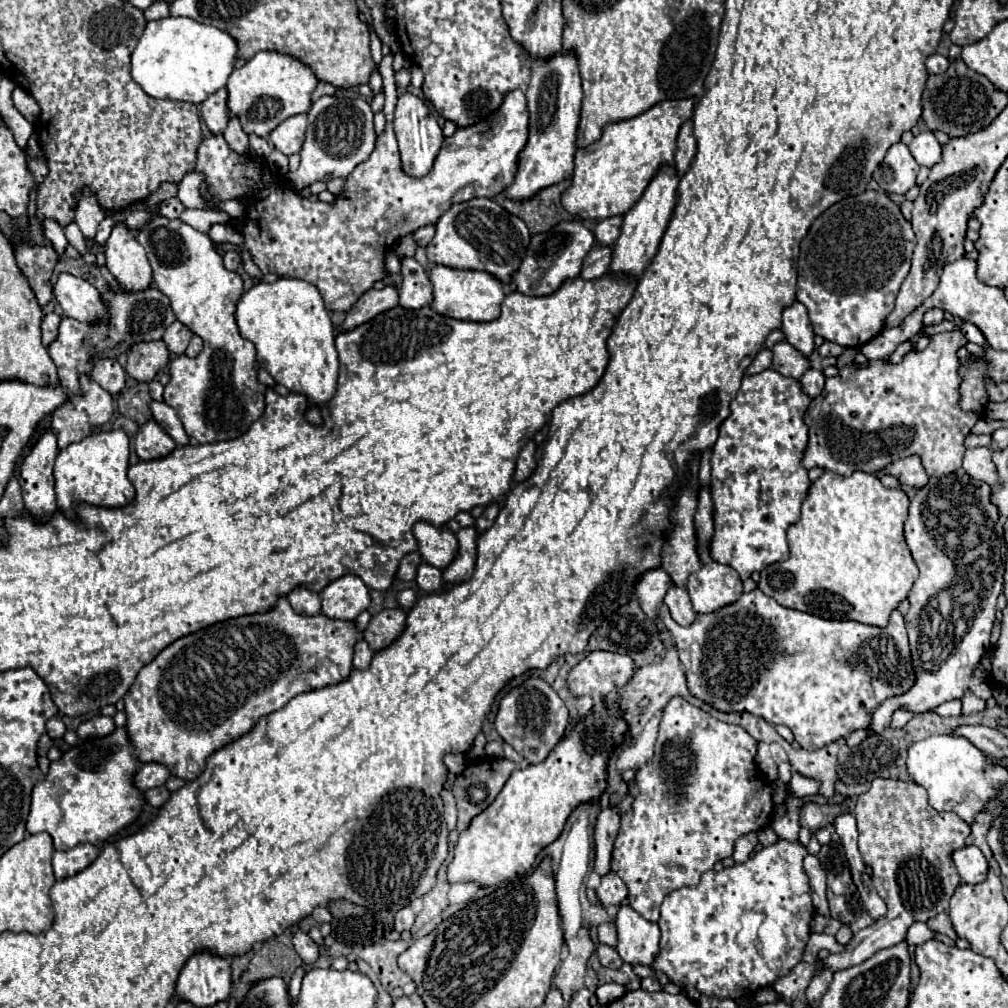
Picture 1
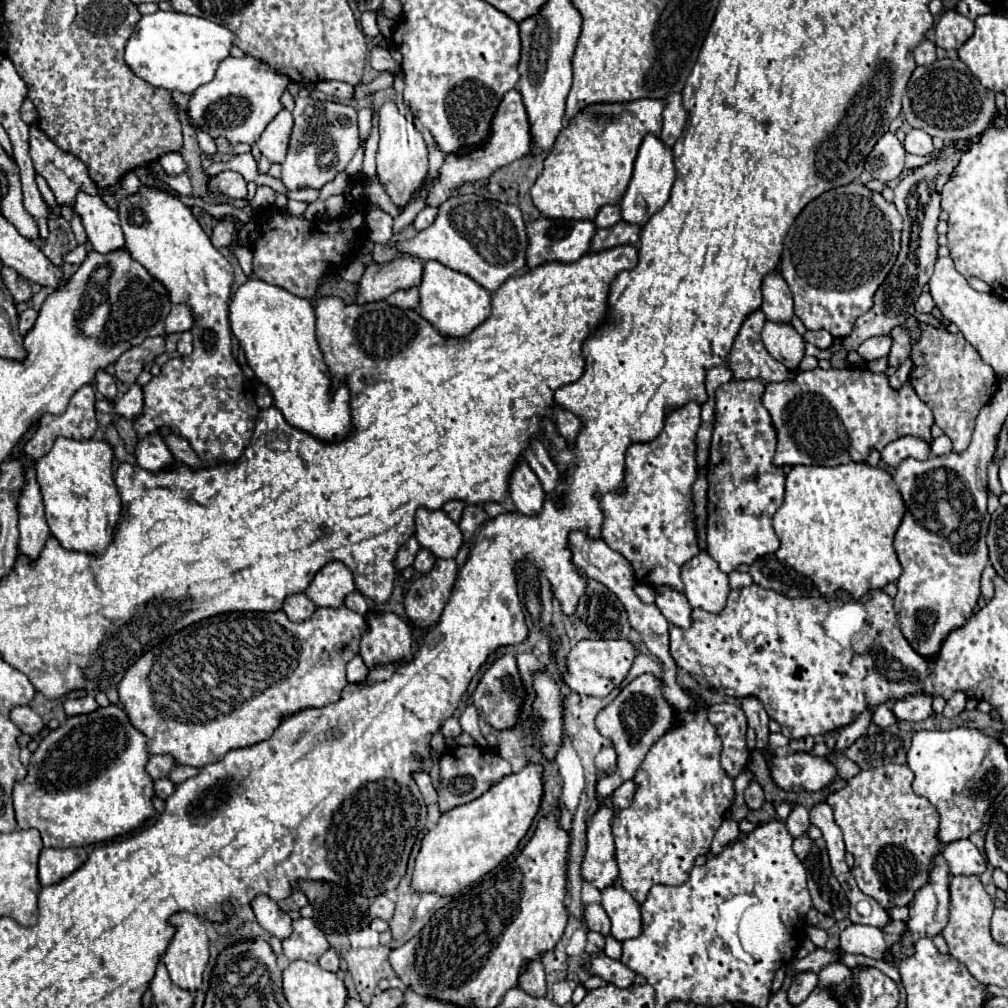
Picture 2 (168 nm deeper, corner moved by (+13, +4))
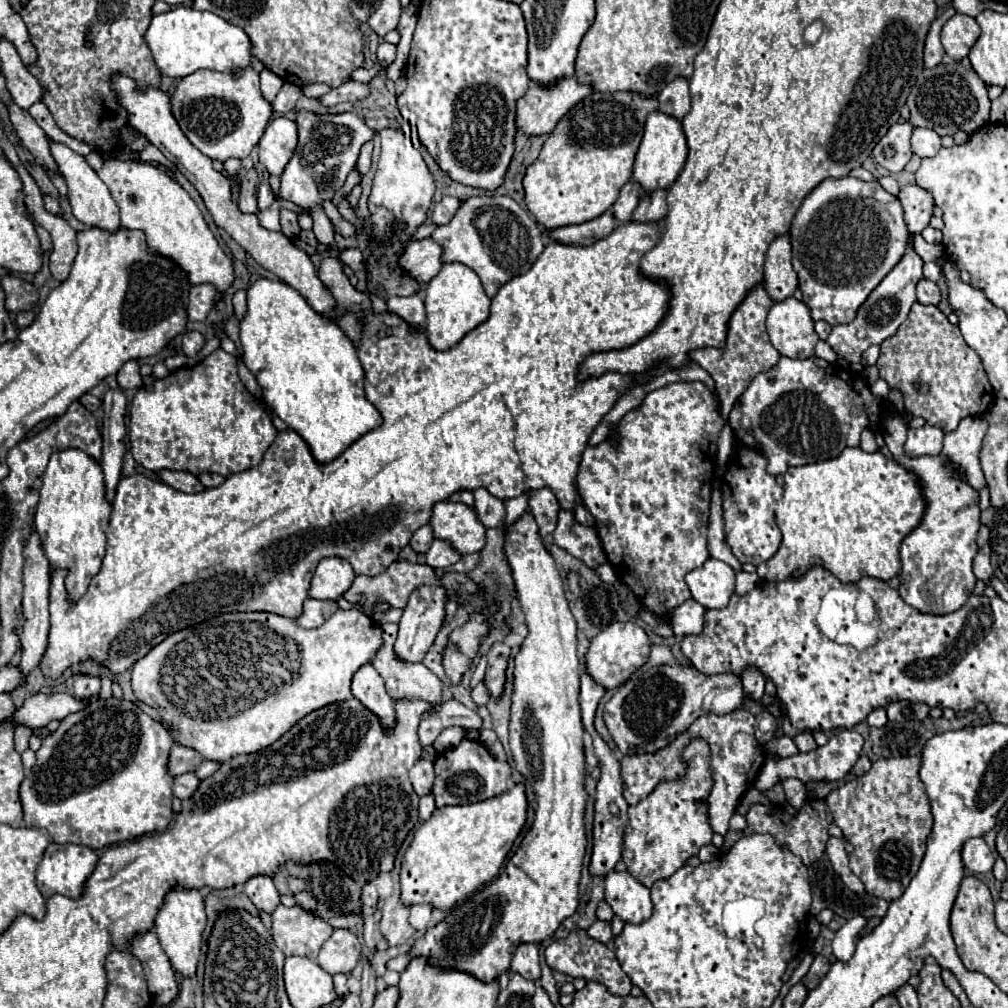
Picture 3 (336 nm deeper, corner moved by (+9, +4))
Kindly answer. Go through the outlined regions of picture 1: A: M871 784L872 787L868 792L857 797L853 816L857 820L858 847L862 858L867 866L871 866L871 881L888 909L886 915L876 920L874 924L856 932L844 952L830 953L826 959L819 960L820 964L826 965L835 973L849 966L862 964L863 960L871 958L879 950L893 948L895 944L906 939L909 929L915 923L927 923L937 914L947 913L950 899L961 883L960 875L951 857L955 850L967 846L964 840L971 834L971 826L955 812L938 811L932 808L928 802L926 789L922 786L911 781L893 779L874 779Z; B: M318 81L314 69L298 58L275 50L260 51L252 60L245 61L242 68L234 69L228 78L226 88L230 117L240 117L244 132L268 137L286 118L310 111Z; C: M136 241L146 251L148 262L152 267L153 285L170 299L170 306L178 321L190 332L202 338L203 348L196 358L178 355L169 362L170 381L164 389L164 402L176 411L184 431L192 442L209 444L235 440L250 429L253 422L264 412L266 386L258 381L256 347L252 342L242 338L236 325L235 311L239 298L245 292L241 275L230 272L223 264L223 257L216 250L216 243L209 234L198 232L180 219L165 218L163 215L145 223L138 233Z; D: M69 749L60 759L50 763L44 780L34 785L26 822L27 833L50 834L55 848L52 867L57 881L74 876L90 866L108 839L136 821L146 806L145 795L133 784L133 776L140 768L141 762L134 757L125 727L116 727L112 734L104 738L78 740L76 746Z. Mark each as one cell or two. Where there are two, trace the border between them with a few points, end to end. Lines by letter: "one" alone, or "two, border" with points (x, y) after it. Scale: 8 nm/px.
A: one
B: one
C: one
D: two, border (98, 849), (87, 842), (78, 843), (68, 849), (55, 851)

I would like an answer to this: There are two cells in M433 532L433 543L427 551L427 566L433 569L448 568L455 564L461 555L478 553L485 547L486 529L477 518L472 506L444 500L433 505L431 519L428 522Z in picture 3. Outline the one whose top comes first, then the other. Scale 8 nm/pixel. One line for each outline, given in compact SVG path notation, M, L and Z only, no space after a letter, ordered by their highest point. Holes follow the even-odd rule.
M449 500L437 502L428 525L434 539L447 541L460 555L478 553L485 547L486 529L472 506Z
M433 539L433 543L431 543L426 555L426 564L433 569L446 569L461 558L459 552L456 552L450 543L437 539Z

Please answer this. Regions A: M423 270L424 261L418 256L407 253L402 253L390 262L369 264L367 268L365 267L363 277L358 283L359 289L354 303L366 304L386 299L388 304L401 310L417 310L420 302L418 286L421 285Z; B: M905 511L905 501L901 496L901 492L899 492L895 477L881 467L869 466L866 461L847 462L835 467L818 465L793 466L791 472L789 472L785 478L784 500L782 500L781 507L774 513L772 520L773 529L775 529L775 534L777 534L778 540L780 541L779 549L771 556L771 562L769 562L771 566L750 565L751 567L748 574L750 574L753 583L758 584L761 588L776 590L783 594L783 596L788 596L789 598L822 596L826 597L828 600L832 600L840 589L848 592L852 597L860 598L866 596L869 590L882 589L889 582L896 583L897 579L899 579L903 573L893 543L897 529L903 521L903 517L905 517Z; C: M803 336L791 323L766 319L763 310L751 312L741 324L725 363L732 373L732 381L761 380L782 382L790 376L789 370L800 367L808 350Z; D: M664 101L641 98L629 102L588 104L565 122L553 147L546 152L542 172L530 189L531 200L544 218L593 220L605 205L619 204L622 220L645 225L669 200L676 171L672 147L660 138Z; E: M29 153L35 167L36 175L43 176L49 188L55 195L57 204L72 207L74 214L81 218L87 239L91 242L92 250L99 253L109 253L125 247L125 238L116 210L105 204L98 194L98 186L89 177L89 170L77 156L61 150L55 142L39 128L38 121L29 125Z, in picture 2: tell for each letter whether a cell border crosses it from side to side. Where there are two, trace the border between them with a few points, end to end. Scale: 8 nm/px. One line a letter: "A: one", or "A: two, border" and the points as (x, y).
A: two, border (417, 287), (397, 289), (386, 299)
B: one
C: two, border (766, 319), (760, 331), (762, 344), (788, 370)
D: two, border (659, 136), (648, 133), (640, 141), (634, 158), (630, 180), (618, 203)
E: two, border (97, 193), (86, 192), (80, 188), (73, 198), (72, 207)

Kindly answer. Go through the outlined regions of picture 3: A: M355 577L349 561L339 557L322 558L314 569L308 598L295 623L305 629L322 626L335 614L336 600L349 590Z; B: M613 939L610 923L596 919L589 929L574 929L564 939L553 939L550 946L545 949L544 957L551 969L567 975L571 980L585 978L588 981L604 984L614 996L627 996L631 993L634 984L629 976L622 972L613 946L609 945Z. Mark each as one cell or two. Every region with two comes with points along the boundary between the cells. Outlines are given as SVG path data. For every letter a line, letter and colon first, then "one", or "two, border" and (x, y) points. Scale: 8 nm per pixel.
A: two, border (308, 597), (332, 599), (335, 601)
B: two, border (586, 929), (585, 932), (590, 937), (608, 945)

